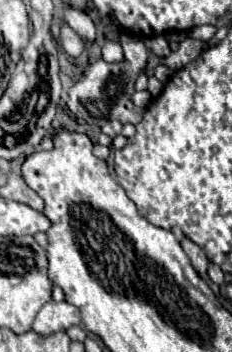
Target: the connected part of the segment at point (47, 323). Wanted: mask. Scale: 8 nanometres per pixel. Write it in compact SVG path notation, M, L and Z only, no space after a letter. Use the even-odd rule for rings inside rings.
M49 301L37 313L33 331L37 331L39 335L51 335L55 331L65 331L73 325L81 325L79 309L67 301L61 301L61 303Z

